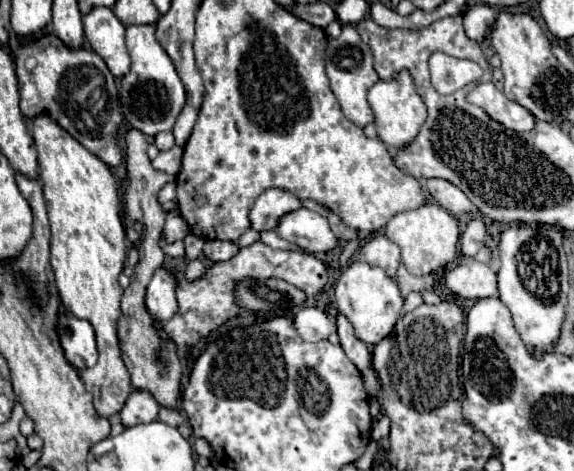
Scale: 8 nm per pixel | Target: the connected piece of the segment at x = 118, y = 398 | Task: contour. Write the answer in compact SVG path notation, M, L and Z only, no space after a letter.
M41 114L33 120L33 140L39 154L39 172L43 178L43 194L47 202L47 214L51 224L51 266L55 272L55 282L61 294L63 306L81 320L87 320L97 336L97 350L99 360L93 368L83 370L81 378L85 382L87 392L93 396L95 410L109 418L117 414L125 400L131 394L131 382L129 372L121 360L119 350L119 336L117 336L117 322L123 316L121 314L121 294L123 288L119 286L119 274L123 272L123 264L127 260L127 246L125 246L125 228L121 226L119 216L119 192L117 182L109 170L107 164L103 164L97 156L87 152L75 138L71 138L55 120L51 120L47 114Z

